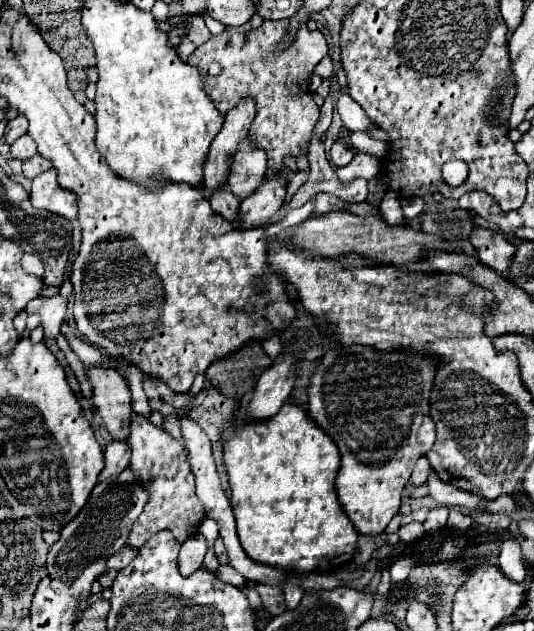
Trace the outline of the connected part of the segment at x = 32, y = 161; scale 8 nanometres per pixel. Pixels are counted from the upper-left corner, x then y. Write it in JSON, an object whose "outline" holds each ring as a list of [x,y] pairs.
{"outline":[[[34,154],[32,158],[28,158],[26,162],[24,162],[24,166],[22,166],[22,170],[24,170],[24,176],[26,178],[36,178],[38,174],[42,174],[44,170],[48,170],[48,168],[52,168],[52,162],[48,162],[46,158],[42,158],[40,154]]]}

